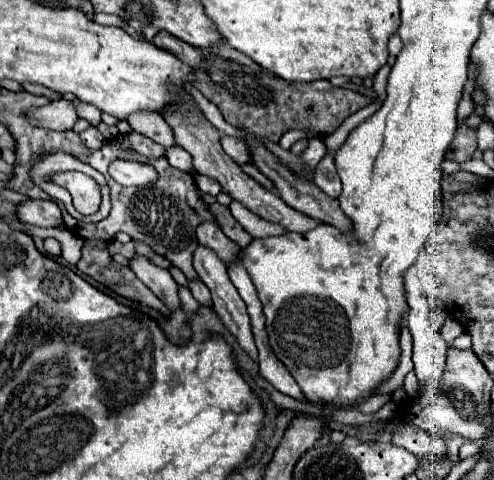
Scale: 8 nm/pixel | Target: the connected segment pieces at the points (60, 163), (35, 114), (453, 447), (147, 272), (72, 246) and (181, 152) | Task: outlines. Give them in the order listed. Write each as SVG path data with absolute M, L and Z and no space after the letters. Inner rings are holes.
M63 151L40 155L39 159L33 164L31 175L33 175L33 181L35 181L49 197L53 197L55 201L61 201L61 203L65 205L65 209L67 209L75 219L79 219L79 221L93 221L93 223L95 223L95 221L105 219L105 217L109 215L109 211L111 211L109 187L107 187L107 183L105 183L105 177L103 177L97 169L93 169L91 165L87 165L87 163L83 163L83 161L79 161L79 159L75 159L73 155L67 155L67 153L63 153ZM59 171L81 171L81 173L93 177L93 179L99 183L99 187L101 187L101 195L103 195L101 209L99 209L97 213L89 215L89 217L77 213L75 207L73 207L73 203L71 203L69 191L63 189L63 187L59 187L59 185L55 185L55 183L51 181L51 175L53 175L53 173L59 173Z
M65 99L51 101L43 107L31 107L25 115L37 127L47 127L47 129L53 129L53 131L67 131L79 119L77 113L75 113L73 103L65 101Z
M451 435L451 437L445 439L445 443L449 445L449 451L447 451L447 453L451 453L451 459L455 459L455 463L459 463L459 455L457 455L457 451L459 451L461 443L467 443L467 441L472 442L472 440L459 437L459 435Z
M135 257L131 261L131 269L171 311L181 307L179 285L175 283L175 279L171 277L171 273L167 269L153 265L145 257Z
M18 221L20 225L28 228L32 236L41 238L53 237L61 244L61 255L64 261L71 266L75 265L81 257L81 250L83 247L84 239L72 233L67 229L59 230L55 228L43 228Z
M171 147L171 149L167 149L165 157L167 157L167 161L169 161L171 167L175 167L179 171L185 171L185 173L191 173L191 175L195 173L193 163L191 163L191 155L187 155L187 151L183 147Z

